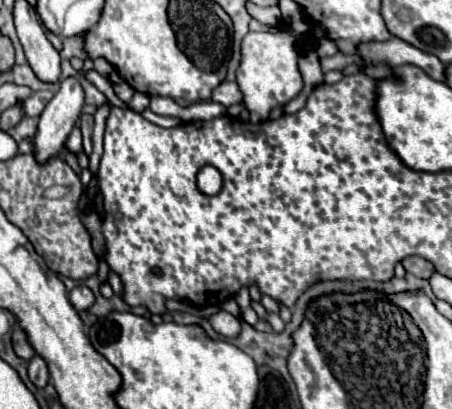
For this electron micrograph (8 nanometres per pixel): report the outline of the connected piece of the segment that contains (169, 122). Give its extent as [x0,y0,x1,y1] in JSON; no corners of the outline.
[141,108,181,128]

